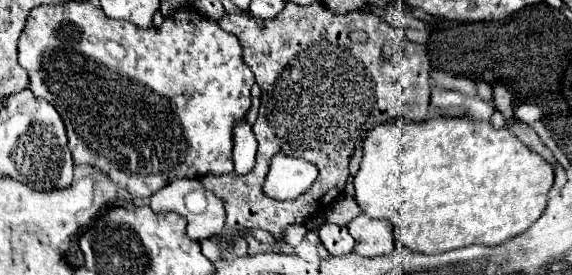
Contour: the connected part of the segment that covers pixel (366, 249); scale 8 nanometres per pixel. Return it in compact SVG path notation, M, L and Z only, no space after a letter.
M360 214L346 228L356 240L354 252L360 256L384 256L396 246L394 226L390 220L372 220L366 214Z

